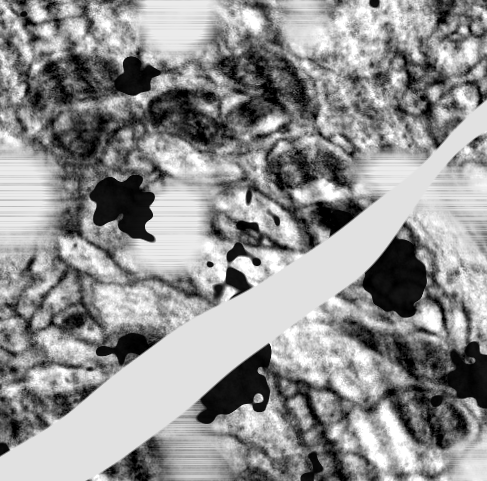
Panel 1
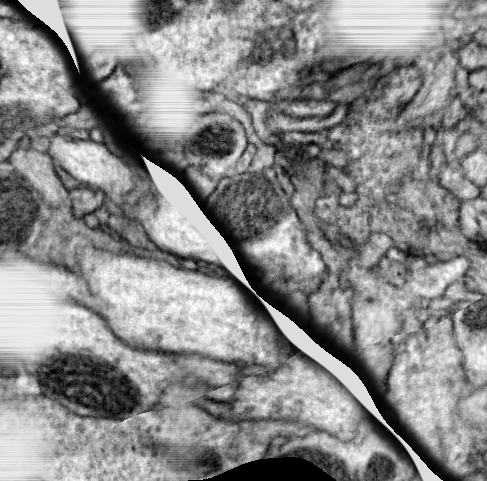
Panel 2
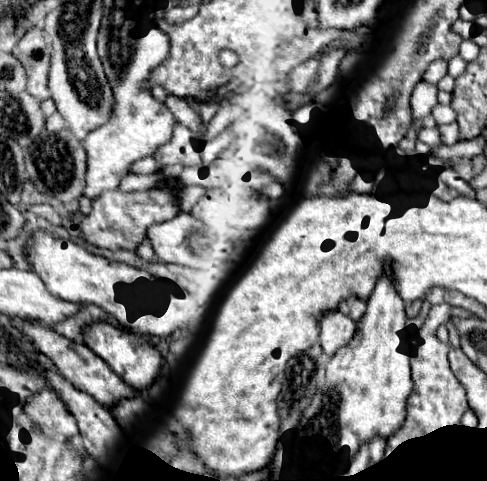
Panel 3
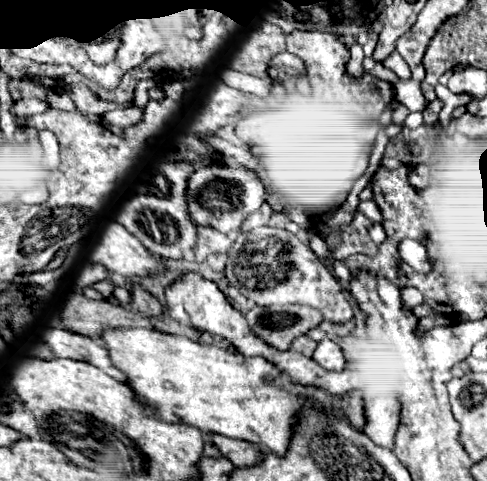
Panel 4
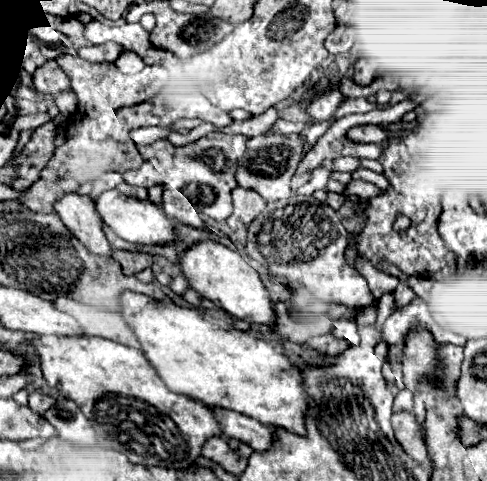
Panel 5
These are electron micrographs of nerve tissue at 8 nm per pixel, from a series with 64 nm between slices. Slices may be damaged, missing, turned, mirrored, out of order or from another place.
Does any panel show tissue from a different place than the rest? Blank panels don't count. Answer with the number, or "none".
3

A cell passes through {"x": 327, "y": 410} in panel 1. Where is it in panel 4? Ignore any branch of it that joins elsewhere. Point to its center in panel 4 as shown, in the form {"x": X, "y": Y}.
{"x": 245, "y": 455}

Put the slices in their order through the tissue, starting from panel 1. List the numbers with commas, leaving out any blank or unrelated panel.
1, 4, 2, 5

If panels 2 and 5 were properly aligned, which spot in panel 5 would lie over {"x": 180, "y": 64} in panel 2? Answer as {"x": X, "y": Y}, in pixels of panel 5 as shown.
{"x": 230, "y": 86}

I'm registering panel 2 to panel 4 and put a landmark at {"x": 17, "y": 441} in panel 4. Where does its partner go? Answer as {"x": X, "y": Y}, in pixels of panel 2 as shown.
{"x": 24, "y": 400}

